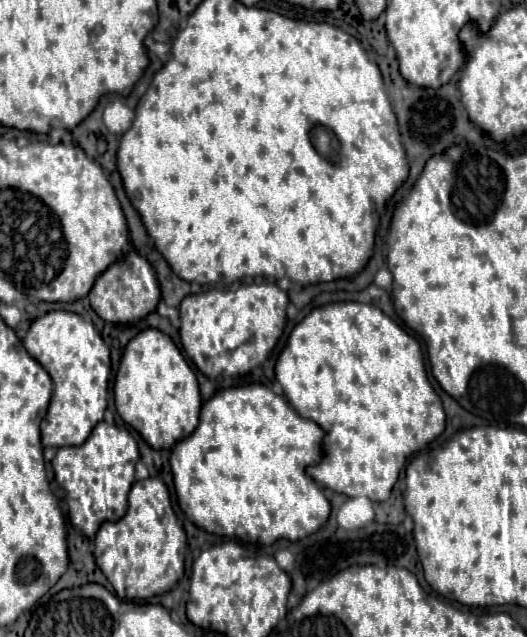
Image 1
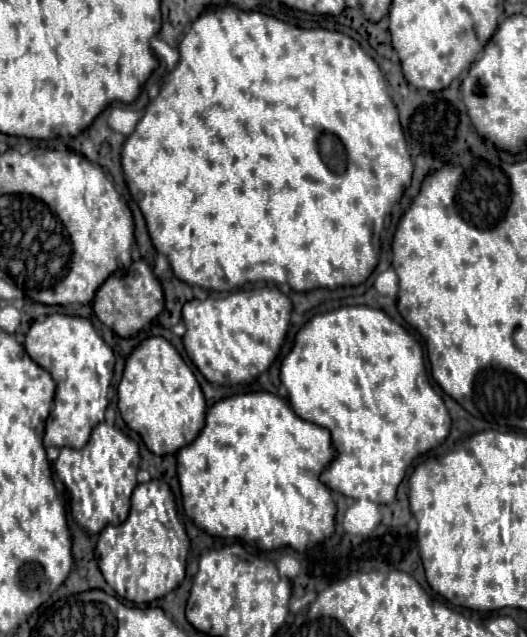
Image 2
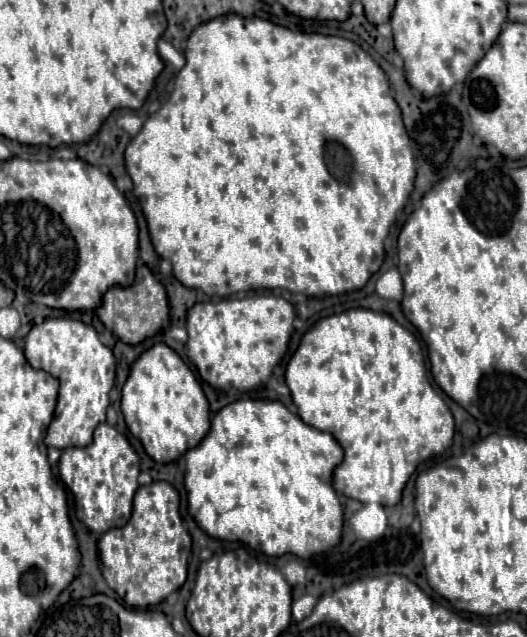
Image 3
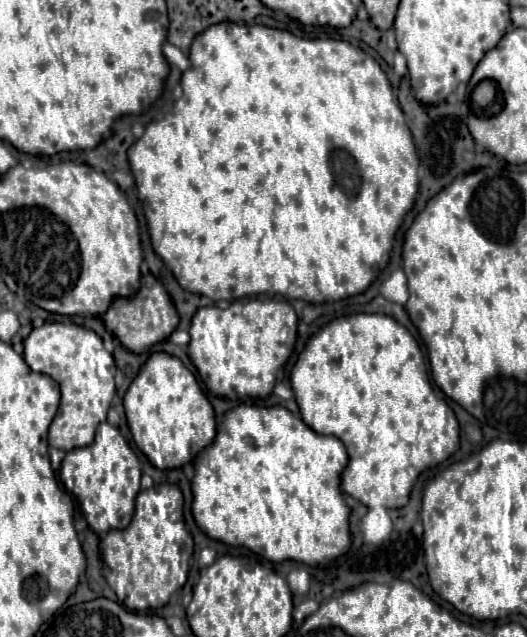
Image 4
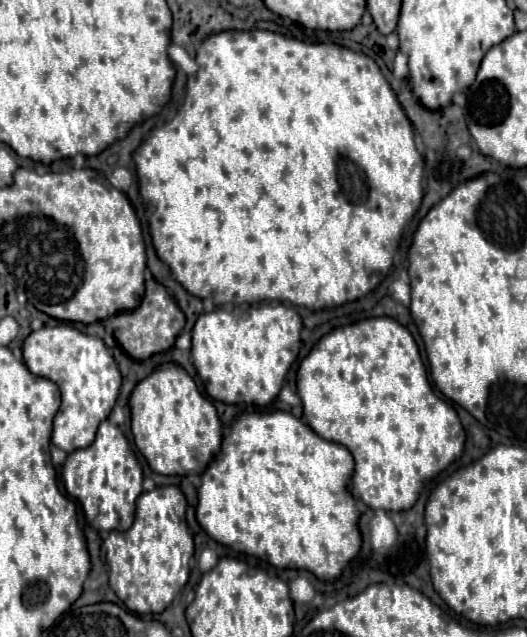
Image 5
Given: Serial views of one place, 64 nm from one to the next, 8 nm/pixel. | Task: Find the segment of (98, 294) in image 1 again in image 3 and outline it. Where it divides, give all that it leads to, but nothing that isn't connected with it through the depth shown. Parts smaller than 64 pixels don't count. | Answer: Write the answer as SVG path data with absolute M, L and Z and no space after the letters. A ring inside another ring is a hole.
M138 266L134 282L130 286L112 286L104 292L102 304L96 308L104 326L114 332L126 344L138 344L148 336L154 336L168 322L168 298L164 286L154 278L148 266Z

